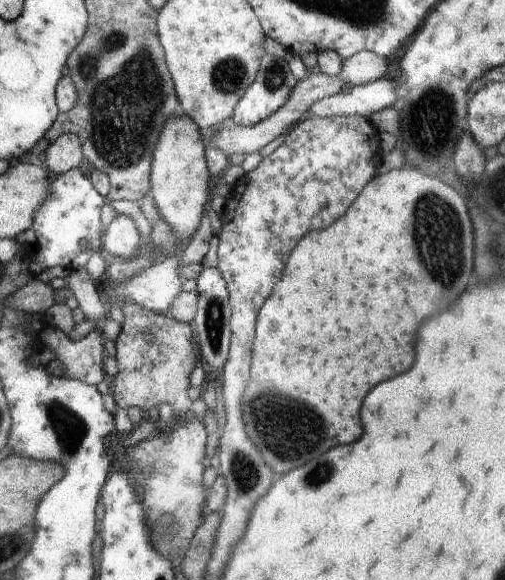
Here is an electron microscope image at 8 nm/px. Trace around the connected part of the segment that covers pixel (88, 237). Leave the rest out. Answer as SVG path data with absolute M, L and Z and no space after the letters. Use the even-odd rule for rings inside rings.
M78 169L62 174L52 183L50 197L36 211L34 224L22 236L29 255L46 268L60 266L74 271L85 267L102 244L102 209L106 199L96 191L91 179Z

